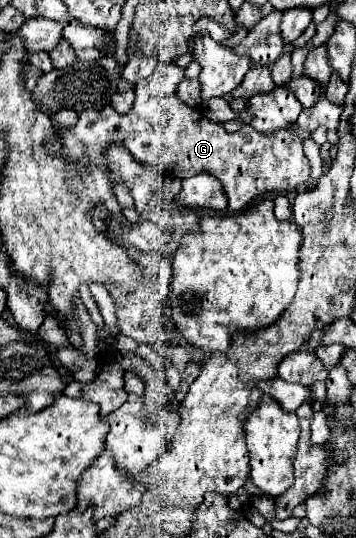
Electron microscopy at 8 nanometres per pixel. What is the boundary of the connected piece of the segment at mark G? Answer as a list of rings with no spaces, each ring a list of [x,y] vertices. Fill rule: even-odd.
[[[159,64],[149,78],[137,82],[135,106],[127,114],[117,114],[111,106],[105,106],[103,110],[83,110],[79,122],[73,128],[61,130],[61,138],[49,142],[49,148],[53,152],[61,150],[83,168],[105,166],[103,152],[111,142],[117,142],[125,146],[137,162],[153,164],[159,170],[167,168],[181,180],[209,172],[225,184],[228,208],[233,212],[243,210],[251,200],[263,196],[263,192],[287,194],[309,180],[311,166],[303,154],[303,140],[293,134],[295,126],[279,128],[273,134],[259,134],[253,126],[243,126],[239,132],[229,134],[221,124],[205,118],[201,108],[191,108],[177,98],[175,92],[179,80],[183,80],[183,68],[175,64]],[[253,174],[265,176],[257,178]]]

